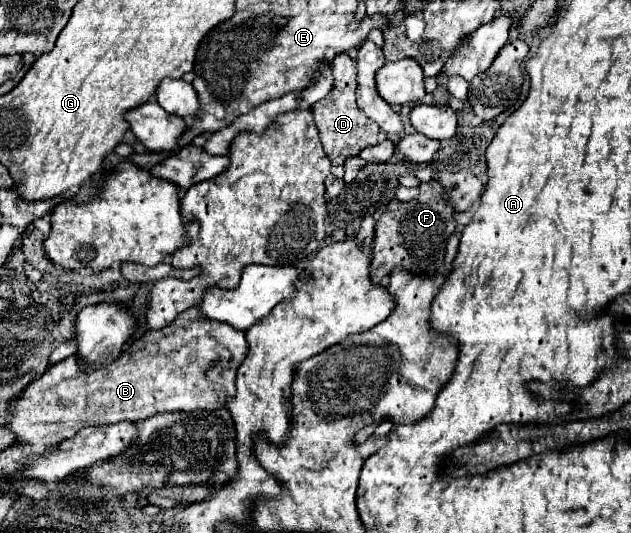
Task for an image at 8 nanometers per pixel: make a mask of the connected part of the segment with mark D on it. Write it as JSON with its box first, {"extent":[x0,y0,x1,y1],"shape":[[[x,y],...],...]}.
{"extent":[312,53,380,177],"shape":[[[340,53],[338,57],[334,57],[332,65],[334,65],[332,67],[334,69],[334,87],[324,99],[320,99],[312,107],[312,113],[314,113],[316,125],[320,129],[324,151],[326,151],[328,159],[332,161],[330,171],[332,171],[332,175],[342,177],[344,175],[344,159],[358,155],[362,149],[366,149],[370,145],[376,145],[380,129],[356,105],[356,63],[354,63],[354,59],[350,59],[348,53]]]}

